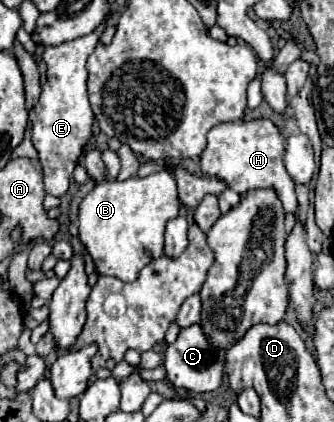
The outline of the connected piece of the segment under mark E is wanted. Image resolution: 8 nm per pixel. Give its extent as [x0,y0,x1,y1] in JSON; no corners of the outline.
[29,31,99,197]

